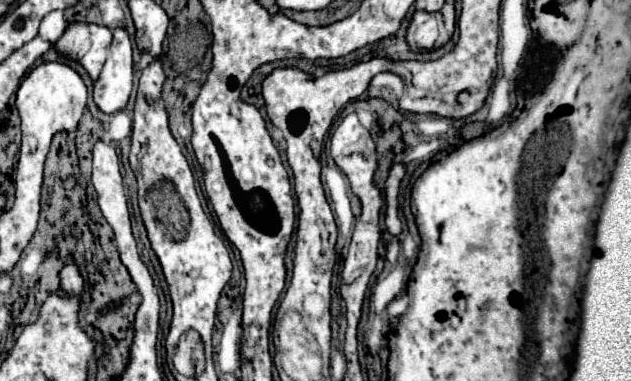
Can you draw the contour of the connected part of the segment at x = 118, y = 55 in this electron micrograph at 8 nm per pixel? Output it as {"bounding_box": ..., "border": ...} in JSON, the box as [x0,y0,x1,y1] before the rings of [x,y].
{"bounding_box":[93,29,133,113],"border":[[[113,29],[111,53],[99,73],[93,99],[103,113],[121,111],[133,89],[133,59],[131,59],[131,39],[127,31]]]}

